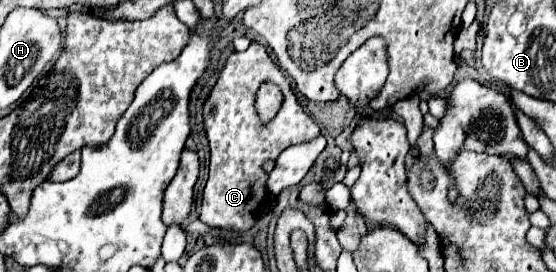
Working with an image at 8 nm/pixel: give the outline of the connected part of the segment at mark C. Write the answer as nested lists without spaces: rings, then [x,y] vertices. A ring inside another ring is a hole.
[[[252,41],[246,51],[230,53],[216,85],[204,101],[202,115],[210,143],[210,177],[204,187],[200,221],[208,227],[248,231],[256,225],[262,207],[268,203],[268,173],[262,173],[262,165],[276,159],[290,145],[316,139],[320,127],[306,115],[282,69],[260,41]],[[264,81],[276,83],[284,95],[280,111],[268,123],[260,123],[256,115],[256,91]]]

